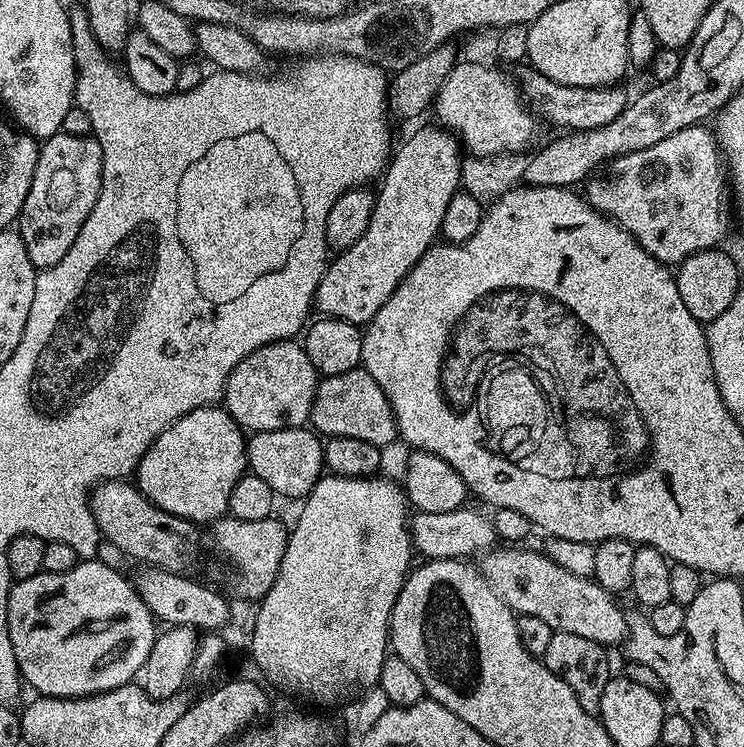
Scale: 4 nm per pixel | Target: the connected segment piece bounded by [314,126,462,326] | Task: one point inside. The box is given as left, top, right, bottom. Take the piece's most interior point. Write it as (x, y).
(420, 178)

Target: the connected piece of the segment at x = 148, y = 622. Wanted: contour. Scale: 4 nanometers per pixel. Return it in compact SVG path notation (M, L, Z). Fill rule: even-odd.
M88 558L74 566L74 570L66 570L66 574L50 574L40 571L34 577L25 580L17 580L8 592L8 629L10 630L10 642L14 646L14 658L20 667L20 675L23 683L33 688L40 696L56 696L58 699L70 699L72 697L98 695L100 692L112 691L116 687L133 683L142 670L146 658L150 658L150 648L154 646L158 635L158 624L152 612L147 608L146 602L136 592L136 585L131 579L123 576L123 571L116 571L110 566L103 565L97 558Z

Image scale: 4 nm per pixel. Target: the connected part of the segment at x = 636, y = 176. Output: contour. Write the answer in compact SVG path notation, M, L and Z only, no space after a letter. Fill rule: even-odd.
M704 126L678 130L670 138L662 138L646 150L634 150L632 154L609 160L603 168L588 177L586 199L615 224L622 225L652 257L662 264L678 266L690 254L721 243L728 224L724 221L724 192L726 196L726 168L716 137Z

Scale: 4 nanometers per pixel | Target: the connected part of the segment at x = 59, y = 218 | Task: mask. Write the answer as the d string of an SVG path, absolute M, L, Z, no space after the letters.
M59 131L40 144L38 166L30 194L20 211L18 231L26 242L26 254L36 269L58 266L66 250L74 246L82 222L90 218L102 186L102 146L91 135L75 136Z

